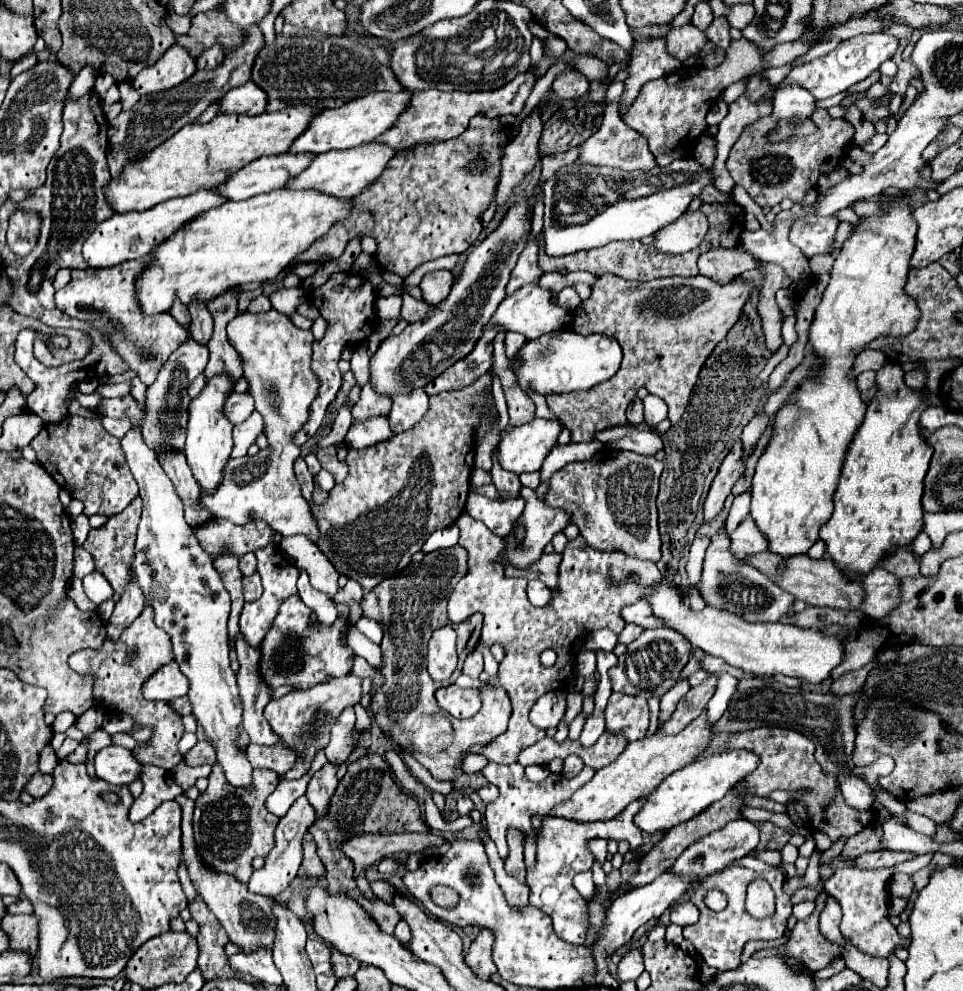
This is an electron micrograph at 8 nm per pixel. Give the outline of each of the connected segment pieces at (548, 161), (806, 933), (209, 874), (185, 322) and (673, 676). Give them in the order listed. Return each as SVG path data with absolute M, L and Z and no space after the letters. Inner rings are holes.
M570 148L568 152L562 152L562 154L544 154L538 150L538 156L542 164L542 176L544 180L548 180L560 166L566 166L578 160L578 148Z
M820 894L816 898L816 908L814 912L804 918L798 920L790 940L780 946L780 948L772 948L772 950L762 950L758 952L760 956L770 956L770 954L788 954L792 958L802 960L810 970L818 972L822 968L826 968L834 958L842 956L842 948L834 942L830 942L820 930L818 930L818 916L826 906L826 894Z
M184 794L176 798L176 802L182 808L182 854L190 872L190 878L196 886L196 892L204 898L206 906L214 912L214 916L220 920L224 930L228 932L228 938L238 944L244 952L256 950L258 946L270 948L270 942L274 942L274 918L270 918L270 900L260 894L252 894L246 884L234 882L228 874L214 874L214 870L206 870L202 862L198 862L198 854L194 854L194 836L192 836L192 810L194 802L188 800Z
M179 299L174 300L174 304L172 305L172 308L170 309L170 314L180 323L182 324L185 329L187 330L187 338L191 337L190 332L190 322L191 318L188 312L188 309L182 302L180 302Z
M666 628L644 630L640 638L636 638L634 642L626 646L626 654L620 656L618 664L608 670L612 690L624 692L624 694L664 694L668 692L676 684L682 668L686 666L690 658L690 650L692 646L690 642L682 638L682 634L674 634L672 630L666 630ZM628 660L634 666L628 666Z

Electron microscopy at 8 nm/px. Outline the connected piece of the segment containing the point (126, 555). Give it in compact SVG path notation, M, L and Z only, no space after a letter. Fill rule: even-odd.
M136 498L126 510L110 516L110 520L102 528L90 530L90 534L84 542L84 548L94 558L96 570L110 582L110 586L118 594L122 594L124 586L128 586L128 580L130 580L130 568L132 568L132 560L134 560L134 542L136 542L136 528L140 522L140 510L142 510L142 500Z

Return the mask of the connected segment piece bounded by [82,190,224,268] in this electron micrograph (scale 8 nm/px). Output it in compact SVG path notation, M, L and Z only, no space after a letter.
M200 190L198 194L190 194L186 198L172 198L170 202L162 202L150 210L144 210L142 214L112 214L112 218L100 222L84 240L84 262L90 268L106 268L146 256L158 242L162 242L162 238L168 238L170 234L174 234L174 230L182 228L204 210L210 210L218 204L224 202L222 198L214 198L214 190Z

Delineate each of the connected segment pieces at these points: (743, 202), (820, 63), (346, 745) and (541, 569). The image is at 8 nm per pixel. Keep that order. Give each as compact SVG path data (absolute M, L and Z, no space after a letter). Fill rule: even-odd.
M735 185L732 190L734 201L742 206L746 212L750 212L750 214L754 214L754 216L759 221L761 228L765 230L770 230L772 228L772 224L768 222L765 217L763 210L750 196L748 196L748 192L742 188L742 186Z
M862 34L862 36L856 36L856 38L844 40L834 52L794 68L788 78L785 78L780 84L773 86L772 92L770 92L770 99L774 98L779 87L789 85L790 82L798 82L800 86L804 86L816 100L830 98L830 96L836 96L840 92L846 92L852 84L864 80L874 70L878 70L878 66L884 60L890 60L894 56L896 48L898 48L898 40L894 36L888 36L888 34L866 34L866 36ZM884 38L888 38L894 46L884 44Z
M344 710L342 718L334 724L330 746L324 750L326 758L330 762L336 762L338 766L348 762L348 756L352 754L352 726L354 726L354 710Z
M556 552L554 554L542 554L542 558L538 562L534 562L532 566L526 566L526 568L508 566L504 570L504 576L508 576L508 578L526 578L526 580L538 578L550 590L560 592L560 588L558 588L558 566L560 566L560 560L562 560L562 554L556 554Z

